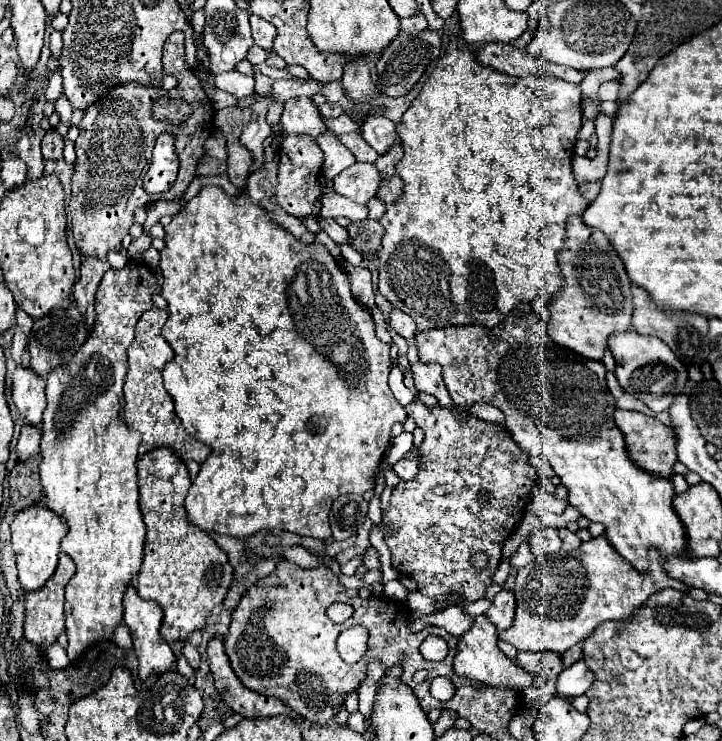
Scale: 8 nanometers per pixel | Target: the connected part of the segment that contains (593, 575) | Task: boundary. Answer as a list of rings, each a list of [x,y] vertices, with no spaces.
[[[592,537],[580,545],[580,549],[574,549],[566,553],[566,557],[536,557],[530,565],[522,567],[516,575],[514,585],[514,597],[516,597],[516,621],[508,631],[498,633],[500,641],[506,641],[514,645],[518,651],[554,651],[564,653],[572,645],[582,643],[602,621],[616,621],[630,617],[652,593],[666,589],[672,585],[672,579],[666,577],[658,561],[658,555],[650,555],[652,569],[642,575],[636,571],[630,563],[626,563],[614,547],[610,547],[610,541],[602,537]]]

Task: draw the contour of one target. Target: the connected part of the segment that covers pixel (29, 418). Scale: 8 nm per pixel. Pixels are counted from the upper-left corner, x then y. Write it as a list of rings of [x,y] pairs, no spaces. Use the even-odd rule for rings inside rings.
[[[16,367],[12,375],[12,399],[18,407],[18,413],[26,423],[40,427],[42,411],[46,409],[44,395],[44,377],[30,371],[30,367]]]

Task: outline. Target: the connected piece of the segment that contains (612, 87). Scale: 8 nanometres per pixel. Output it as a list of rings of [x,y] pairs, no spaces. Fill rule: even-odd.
[[[618,81],[602,83],[602,85],[600,85],[600,91],[598,91],[600,101],[614,101],[614,99],[618,97],[618,87],[620,87],[620,83],[618,83]]]

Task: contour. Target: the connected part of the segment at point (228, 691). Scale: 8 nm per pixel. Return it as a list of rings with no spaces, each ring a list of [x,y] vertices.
[[[216,635],[208,641],[208,665],[214,675],[216,691],[220,693],[220,697],[232,711],[244,717],[250,717],[250,719],[252,717],[274,717],[274,715],[296,717],[296,713],[290,711],[290,707],[286,707],[284,703],[280,703],[280,699],[258,695],[236,679],[228,663],[228,657],[224,653],[222,635]]]

